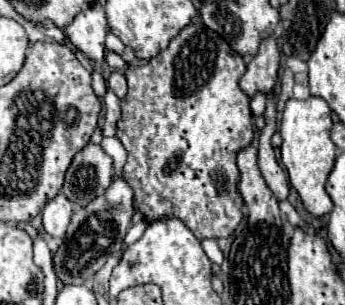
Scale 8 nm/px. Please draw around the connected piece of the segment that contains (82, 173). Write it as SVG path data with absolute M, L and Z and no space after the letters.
M87 144L75 154L63 184L63 194L75 206L87 206L113 182L113 160L97 144Z

